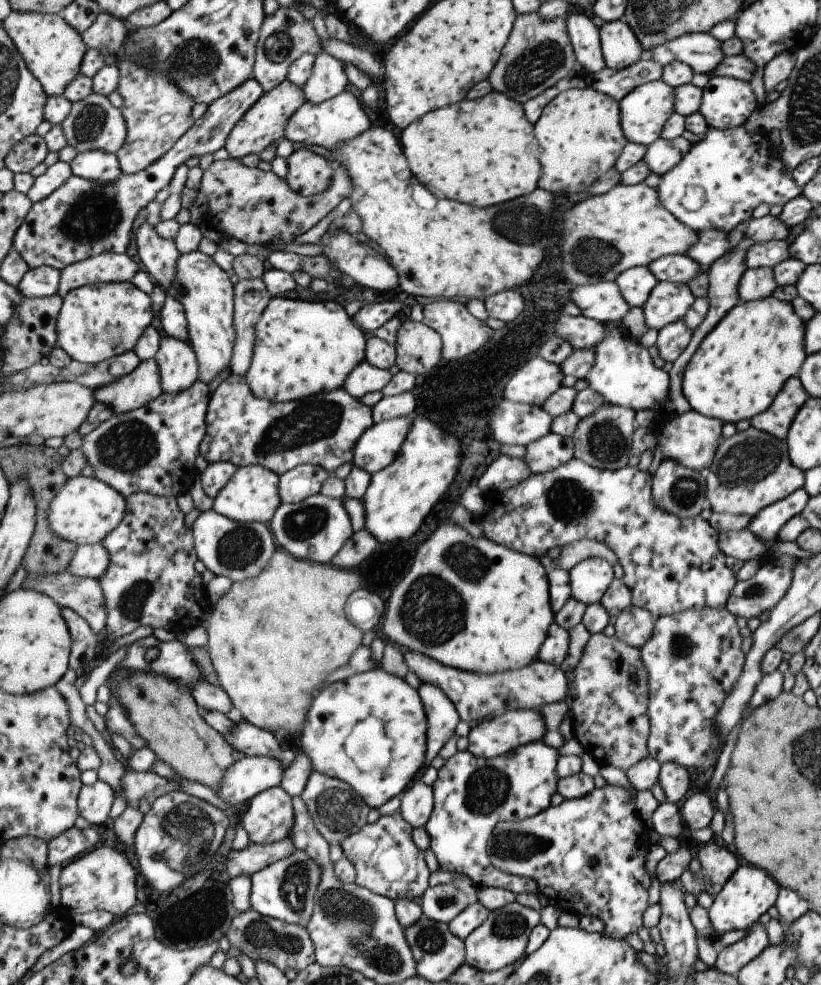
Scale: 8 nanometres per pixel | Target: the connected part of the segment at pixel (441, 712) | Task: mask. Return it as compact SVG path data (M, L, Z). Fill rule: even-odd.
M421 684L417 694L424 706L425 722L425 764L431 762L441 747L454 735L455 726L460 722L453 704L433 684Z

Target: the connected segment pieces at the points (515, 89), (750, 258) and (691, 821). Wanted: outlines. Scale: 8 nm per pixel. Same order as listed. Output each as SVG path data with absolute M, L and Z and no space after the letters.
M536 13L519 14L513 20L509 38L505 40L499 59L491 68L487 80L492 91L505 94L506 98L523 105L572 71L578 71L576 65L565 30L565 17L545 20Z
M771 240L759 243L752 243L743 256L745 268L765 268L771 269L775 264L779 264L789 257L787 252L789 245L784 240Z
M705 789L691 794L679 809L682 826L691 832L708 827L714 814L711 796Z

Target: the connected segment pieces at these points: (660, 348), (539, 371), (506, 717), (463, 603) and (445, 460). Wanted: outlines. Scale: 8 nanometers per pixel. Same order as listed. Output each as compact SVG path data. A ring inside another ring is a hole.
M682 319L663 326L657 331L657 341L654 345L659 358L664 362L673 363L689 344L691 336L692 331L687 329Z
M540 357L529 358L503 390L505 401L524 403L541 407L541 404L559 390L562 374L559 365L542 360Z
M513 709L504 714L495 716L491 720L480 721L467 734L467 752L475 758L491 759L507 754L509 751L531 742L539 741L543 738L545 724L539 711L534 709Z
M445 520L435 528L435 532L417 548L417 554L413 556L413 564L403 576L403 580L393 588L387 604L385 604L385 620L380 625L379 633L387 642L396 644L400 649L419 652L425 654L428 658L437 660L443 666L449 666L466 672L479 672L479 674L494 674L497 672L506 672L507 670L519 670L527 666L531 660L536 660L537 650L541 642L545 640L547 628L553 620L553 612L549 606L548 586L546 570L541 566L536 558L531 558L525 554L515 552L505 546L500 546L487 538L473 538L455 522Z
M411 416L412 428L403 448L389 466L372 475L365 502L365 521L362 528L369 530L379 542L407 540L421 527L435 502L445 494L459 468L459 442L443 428L423 416Z

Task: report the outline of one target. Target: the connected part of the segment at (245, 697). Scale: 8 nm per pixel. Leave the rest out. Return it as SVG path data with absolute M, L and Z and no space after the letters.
M279 548L275 552L275 556L271 558L269 566L259 576L243 580L243 582L235 582L233 588L221 596L221 600L213 608L211 618L205 624L209 636L207 652L220 681L220 686L229 694L234 707L247 718L248 722L259 728L268 729L273 732L277 730L286 730L287 732L291 732L291 734L295 734L295 732L300 734L303 732L303 728L307 724L307 712L311 708L311 702L313 702L313 698L315 698L317 692L327 686L325 685L325 680L335 670L339 670L341 666L345 666L351 660L353 654L362 646L361 644L363 644L364 632L355 623L352 623L351 620L347 620L347 615L345 614L345 604L347 604L349 596L355 590L359 590L359 588L363 588L363 578L357 572L337 568L332 563L319 563L299 559L288 551Z

